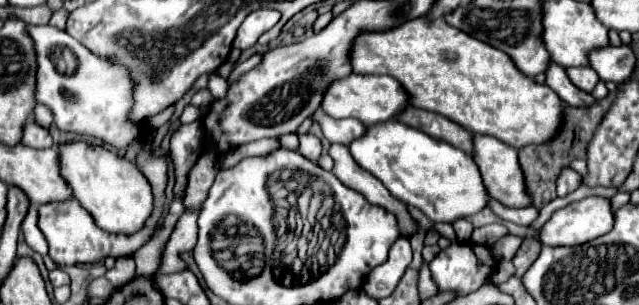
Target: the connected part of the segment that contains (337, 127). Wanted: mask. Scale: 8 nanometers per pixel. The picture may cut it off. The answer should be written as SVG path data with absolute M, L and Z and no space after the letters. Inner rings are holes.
M317 109L311 117L315 123L319 123L323 135L331 143L345 143L349 145L353 139L359 139L365 133L365 125L357 119L333 119L323 109Z

